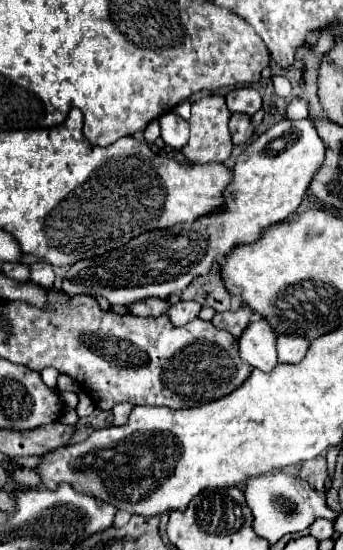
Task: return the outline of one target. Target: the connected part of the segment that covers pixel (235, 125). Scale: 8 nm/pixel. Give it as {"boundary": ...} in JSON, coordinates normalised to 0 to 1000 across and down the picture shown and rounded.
{"boundary":[[[671,209],[671,245],[676,245],[676,264],[694,267],[694,264],[711,264],[735,253],[735,242],[741,242],[741,231],[729,224],[729,213],[723,209]]]}

